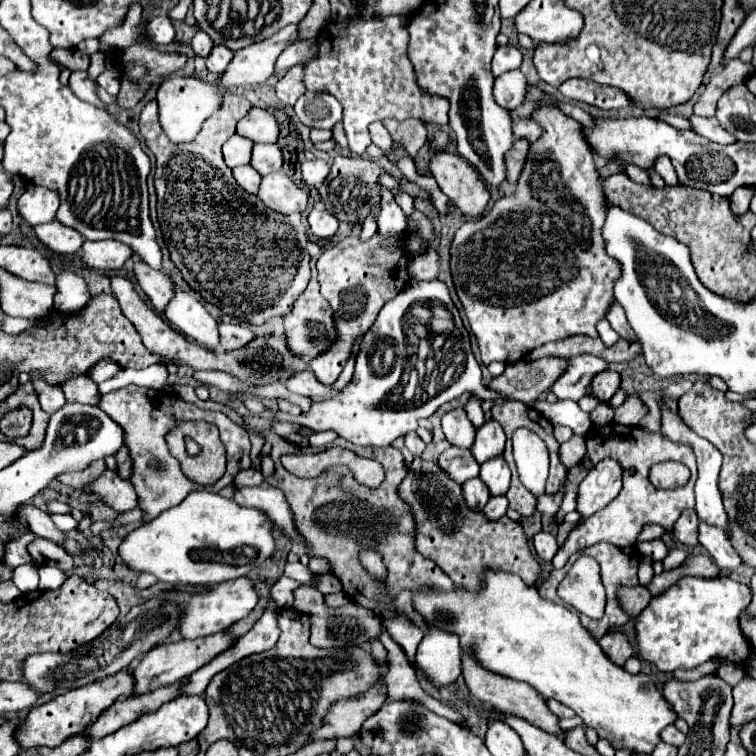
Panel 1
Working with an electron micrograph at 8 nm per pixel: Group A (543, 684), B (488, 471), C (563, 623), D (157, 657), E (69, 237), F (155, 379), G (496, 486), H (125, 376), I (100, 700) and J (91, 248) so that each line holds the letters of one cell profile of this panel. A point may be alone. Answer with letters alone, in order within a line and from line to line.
A C
B G
D
E
F H
I
J

